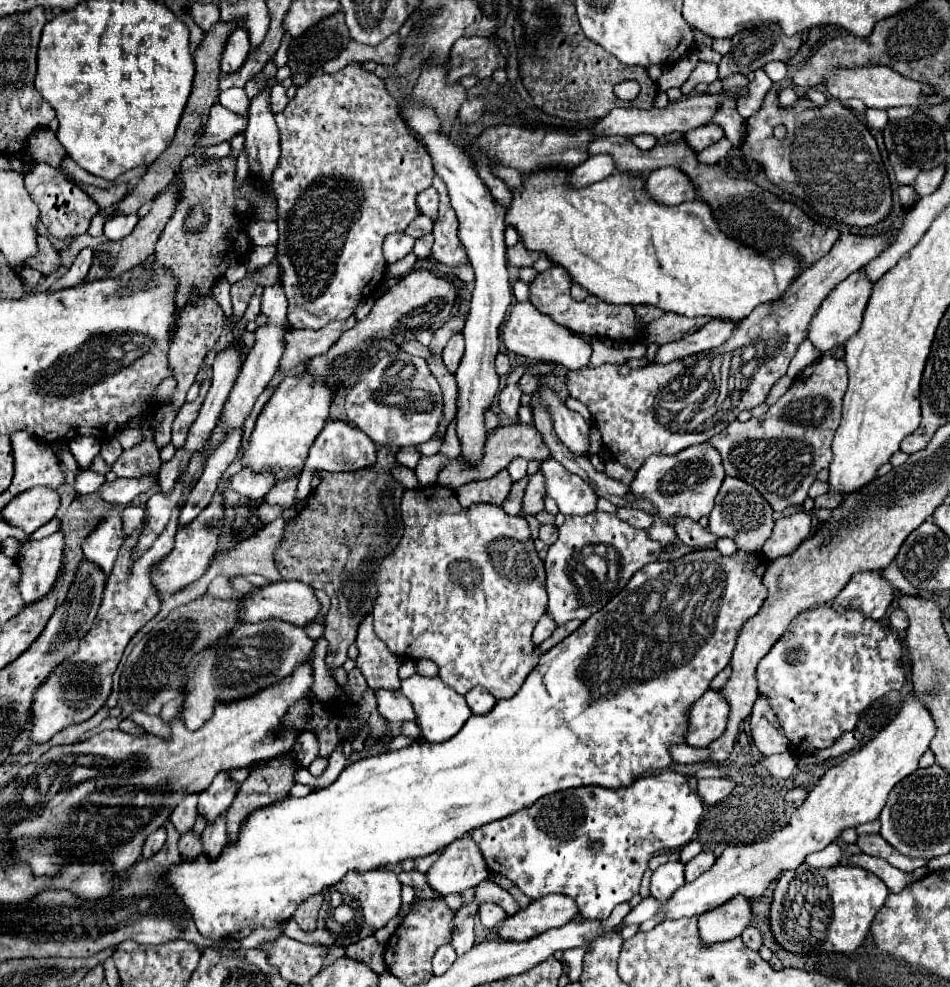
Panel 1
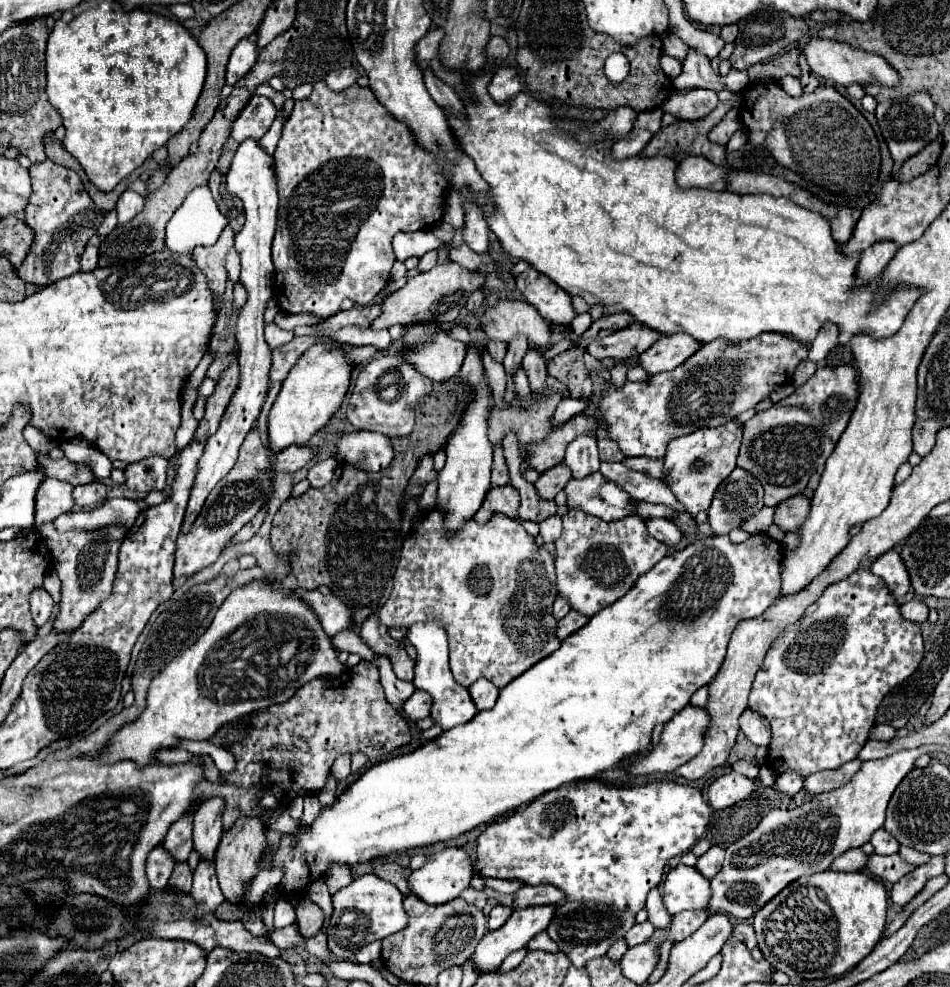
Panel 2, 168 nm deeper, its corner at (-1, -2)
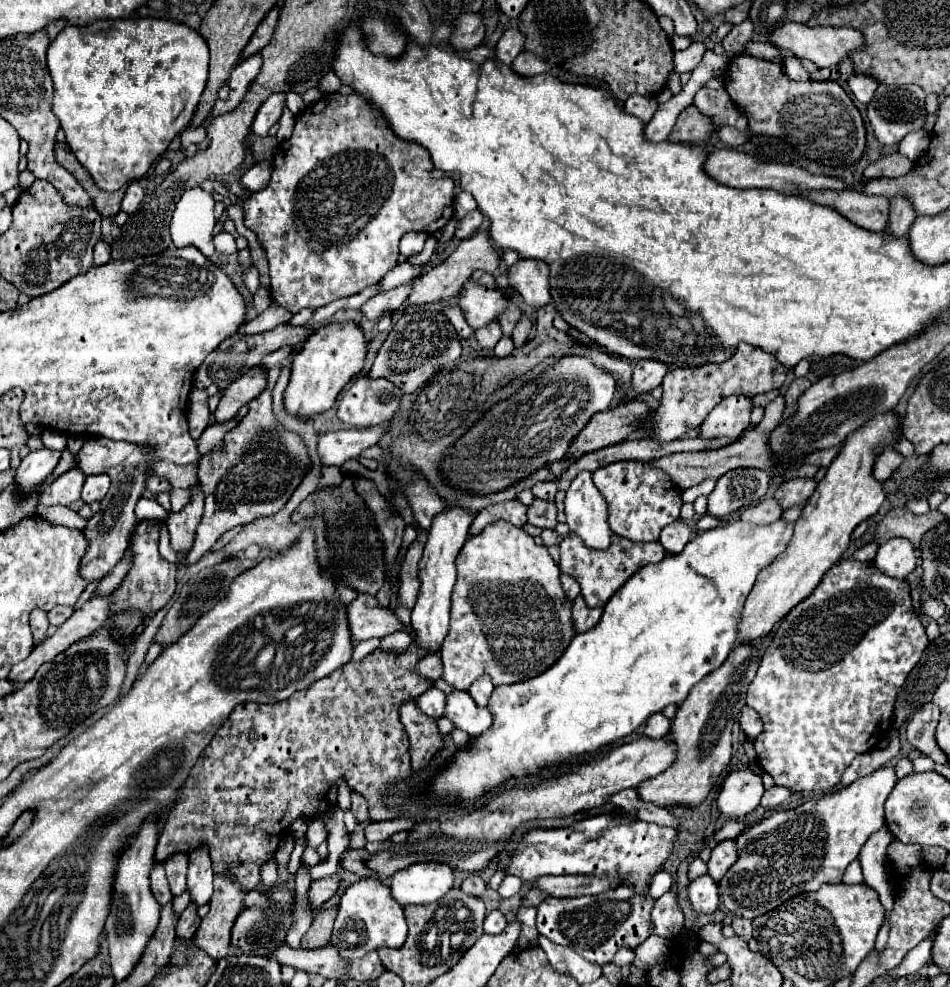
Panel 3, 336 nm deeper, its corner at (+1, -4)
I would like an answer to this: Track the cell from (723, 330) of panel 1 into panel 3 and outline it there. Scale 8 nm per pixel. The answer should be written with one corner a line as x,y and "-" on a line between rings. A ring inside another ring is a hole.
638,360
634,364
634,376
632,376
634,394
650,392
652,388
660,386
666,370
668,370
666,362
660,362
660,360

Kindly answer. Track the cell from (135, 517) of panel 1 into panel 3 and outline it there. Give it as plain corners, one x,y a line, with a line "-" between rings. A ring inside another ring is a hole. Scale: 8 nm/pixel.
172,489
170,492
171,513
176,513
190,500
190,489

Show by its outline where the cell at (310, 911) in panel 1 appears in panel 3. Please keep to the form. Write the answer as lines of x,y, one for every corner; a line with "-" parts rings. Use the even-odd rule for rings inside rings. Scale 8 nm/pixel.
330,904
330,908
322,908
310,926
310,930
302,936
302,948
320,948
330,942
332,926
336,920
336,910

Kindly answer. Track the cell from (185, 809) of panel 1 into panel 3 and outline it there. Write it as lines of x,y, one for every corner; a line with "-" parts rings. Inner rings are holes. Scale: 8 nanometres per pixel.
170,854
164,862
166,878
170,882
172,894
180,896
186,890
186,868
188,868
188,854

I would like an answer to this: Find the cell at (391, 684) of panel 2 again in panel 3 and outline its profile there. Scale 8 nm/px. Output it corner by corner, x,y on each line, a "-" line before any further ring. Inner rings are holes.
412,700
402,702
400,706
400,722
406,728
408,740
410,740
410,758
412,768
420,770
428,764
428,760
436,754
436,750
442,746
442,736
436,728
434,718
424,716

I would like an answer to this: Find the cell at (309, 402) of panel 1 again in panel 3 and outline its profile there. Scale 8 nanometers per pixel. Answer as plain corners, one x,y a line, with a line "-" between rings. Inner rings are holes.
326,324
318,328
302,346
292,362
292,374
288,388
284,392
284,410
290,416
310,420
316,414
330,410
340,394
340,390
362,370
366,356
366,340
362,328
346,324

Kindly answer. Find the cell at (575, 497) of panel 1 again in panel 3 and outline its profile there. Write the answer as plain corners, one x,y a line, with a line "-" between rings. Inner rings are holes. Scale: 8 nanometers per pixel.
614,462
610,466
598,468
592,474
596,488
602,492
608,504
608,522
612,532
636,540
636,542
652,542
658,540
660,530
676,522
680,516
680,488
670,482
670,478
646,466
646,462

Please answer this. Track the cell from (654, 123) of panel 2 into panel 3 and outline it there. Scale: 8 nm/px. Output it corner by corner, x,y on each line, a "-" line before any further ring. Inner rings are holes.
638,94
630,96
630,98
624,102
624,112
636,116
636,118
638,118
640,122
644,122
644,124
650,122
650,118
652,118
654,112
656,112
656,108
658,108
656,98
644,98
644,96
638,96

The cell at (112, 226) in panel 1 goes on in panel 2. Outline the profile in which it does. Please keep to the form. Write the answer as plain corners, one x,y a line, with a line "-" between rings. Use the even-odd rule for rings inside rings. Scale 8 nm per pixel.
126,190
126,192
120,196
118,206
116,206
118,222
120,222
120,224
130,222
142,208
144,208
144,196
140,196
140,194
134,192
134,190

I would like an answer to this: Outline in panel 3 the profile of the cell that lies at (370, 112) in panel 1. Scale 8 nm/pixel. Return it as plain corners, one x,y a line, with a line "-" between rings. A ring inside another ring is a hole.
340,92
334,94
324,94
318,102
314,102
312,106
308,106
304,112
300,112
296,116
294,122
294,132
292,136
282,142
274,154
274,170
272,170
272,178
268,182
266,188
262,188
260,192
254,192
248,202
244,204
244,222
246,228
250,228
256,236
258,242
262,244
268,264
270,264
270,296
272,302
276,302
278,306
290,310
292,314
296,314
302,308
320,308
326,306
338,298
346,298
346,296
354,296
358,292
362,292
366,286
378,284
384,274
388,270
392,270
396,266
396,260
400,256
398,252
398,242
402,238
402,234
410,232
410,230
422,230
428,234
434,234
438,230
442,230
448,220
454,216
454,182
450,178
444,178
444,182
438,182
432,178
432,158
428,154
428,150
416,142
410,140
402,140
394,134
394,130
390,128
388,120
382,116
382,112
378,108
374,108
362,94
352,92
348,96
342,96

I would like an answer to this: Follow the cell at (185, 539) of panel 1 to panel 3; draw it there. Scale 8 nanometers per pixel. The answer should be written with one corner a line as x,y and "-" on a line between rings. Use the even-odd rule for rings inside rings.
274,366
266,378
266,390
250,402
250,412
242,422
226,436
226,450
214,454
212,460
202,460
198,466
198,480
204,488
204,516
198,524
192,548
184,558
172,550
168,530
160,534
160,554
174,564
192,566
206,552
212,550
216,540
234,526
244,526
260,516
276,514
300,484
308,466
306,448
300,436
286,432
278,426
272,414
272,386
278,380
280,366

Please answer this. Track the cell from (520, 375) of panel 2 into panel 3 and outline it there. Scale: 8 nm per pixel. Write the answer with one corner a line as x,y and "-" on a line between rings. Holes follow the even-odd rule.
504,336
504,338
498,342
498,346
494,348
494,354
500,356
500,358
510,358
512,352
514,352
514,344
512,344
512,338
510,338
510,336

